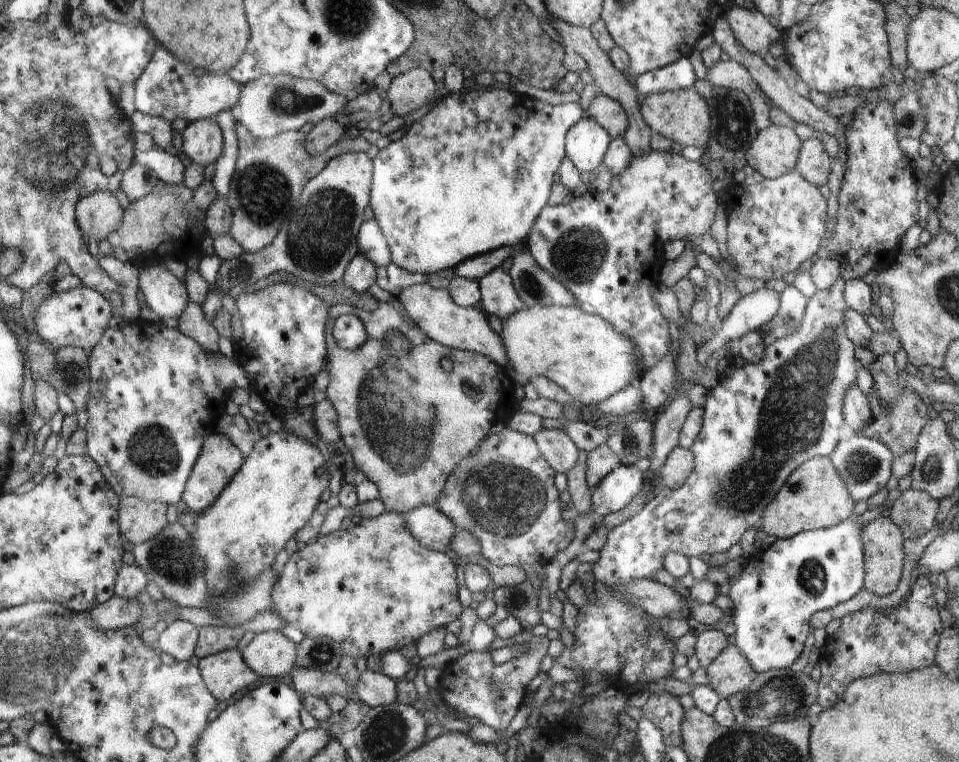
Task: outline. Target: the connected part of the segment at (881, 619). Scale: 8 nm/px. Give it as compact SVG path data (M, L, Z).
M918 574L912 581L908 596L898 607L887 611L868 607L844 616L840 628L832 636L827 636L822 648L822 660L826 666L821 668L816 703L824 710L834 706L846 686L875 673L906 673L933 665L942 633L939 615L940 608L929 576Z

